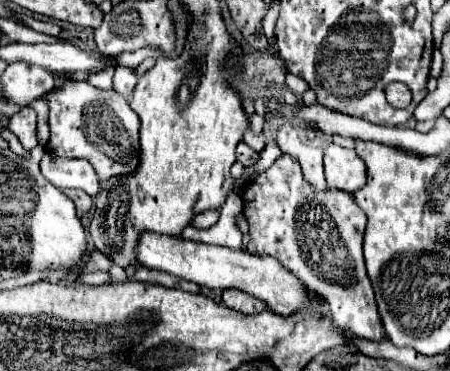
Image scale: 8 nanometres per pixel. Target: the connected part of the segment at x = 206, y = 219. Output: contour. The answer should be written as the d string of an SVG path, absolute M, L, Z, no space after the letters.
M209 211L209 213L201 213L201 215L197 215L197 217L193 219L193 227L207 229L207 227L215 225L217 219L219 219L219 213L213 213L213 211Z

